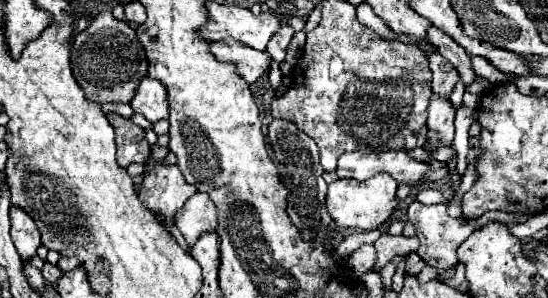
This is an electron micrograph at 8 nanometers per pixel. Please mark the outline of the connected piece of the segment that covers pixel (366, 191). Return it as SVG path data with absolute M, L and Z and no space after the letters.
M378 174L366 182L350 182L350 180L336 180L328 184L326 194L326 210L340 228L352 230L376 230L380 228L390 214L396 210L396 188L398 184L388 174Z

